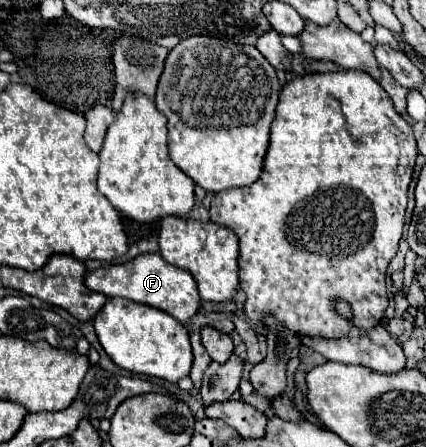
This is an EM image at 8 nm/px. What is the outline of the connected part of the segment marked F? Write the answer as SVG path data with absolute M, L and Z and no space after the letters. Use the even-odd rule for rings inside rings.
M141 254L125 264L101 266L93 272L87 272L85 284L91 290L101 292L105 296L119 296L119 298L127 298L133 302L141 302L141 304L159 308L159 310L171 314L173 318L177 318L179 322L187 322L191 316L195 316L203 302L197 292L197 284L193 280L191 272L165 262L159 254Z

